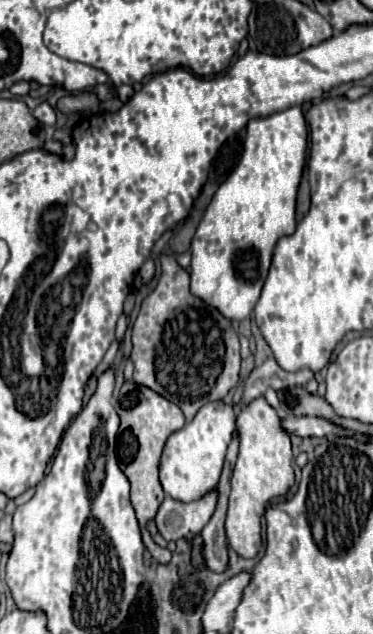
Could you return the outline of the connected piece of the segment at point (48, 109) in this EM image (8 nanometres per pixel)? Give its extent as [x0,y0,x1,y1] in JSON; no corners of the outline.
[32,102,56,126]

